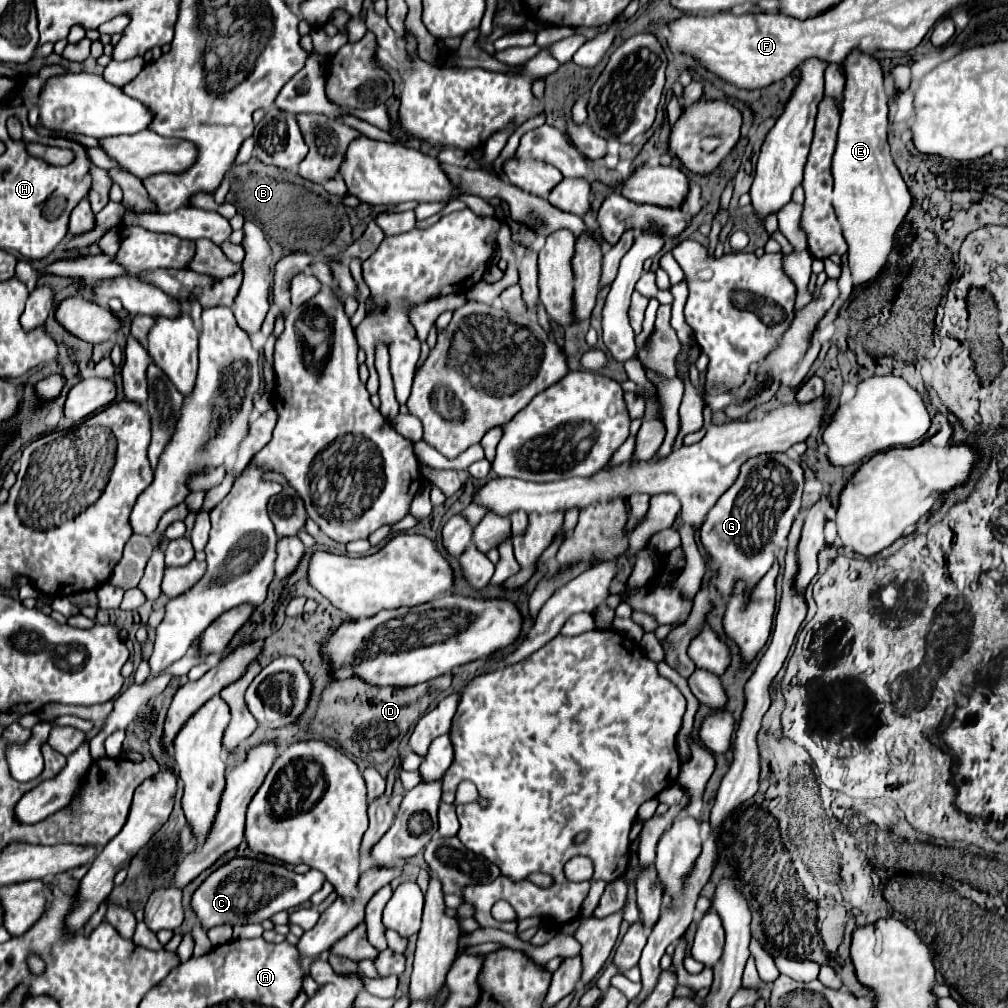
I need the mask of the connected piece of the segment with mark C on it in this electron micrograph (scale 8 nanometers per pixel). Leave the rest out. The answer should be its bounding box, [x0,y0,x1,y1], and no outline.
[193,858,325,930]

